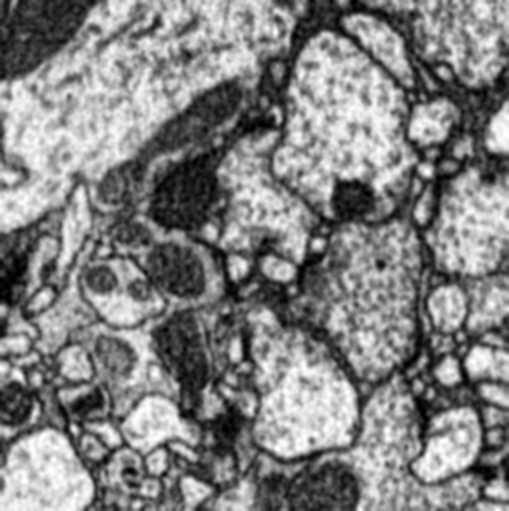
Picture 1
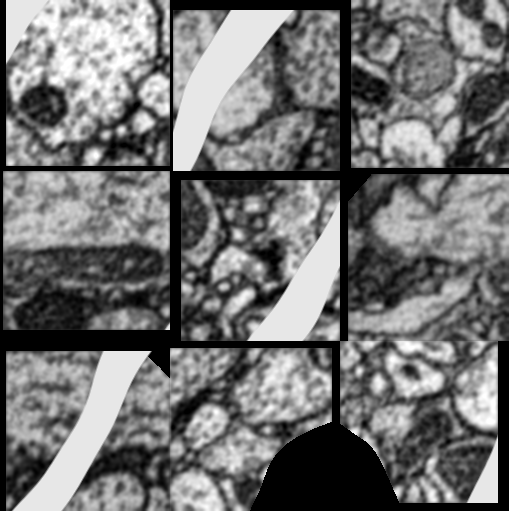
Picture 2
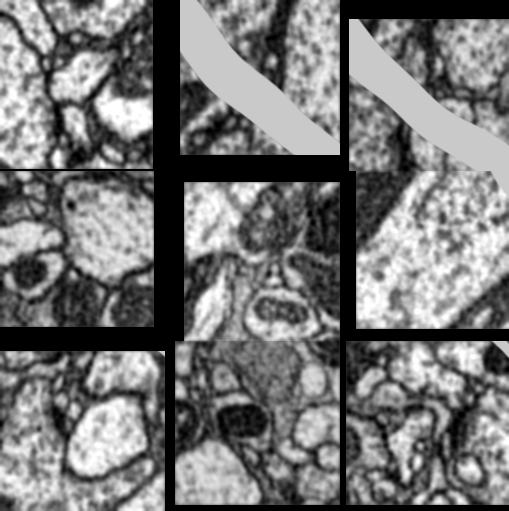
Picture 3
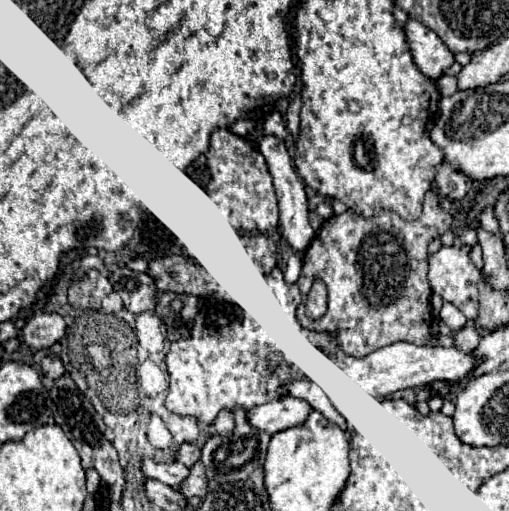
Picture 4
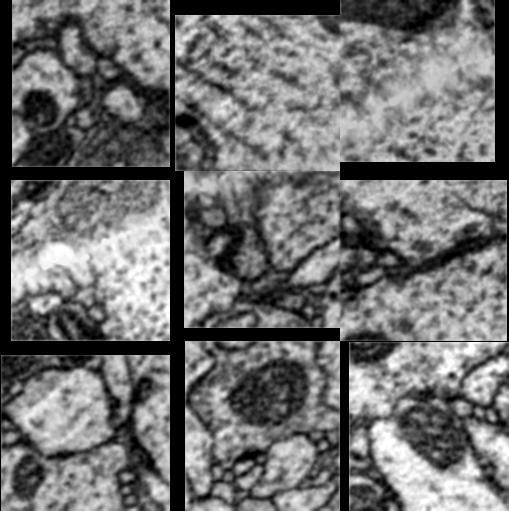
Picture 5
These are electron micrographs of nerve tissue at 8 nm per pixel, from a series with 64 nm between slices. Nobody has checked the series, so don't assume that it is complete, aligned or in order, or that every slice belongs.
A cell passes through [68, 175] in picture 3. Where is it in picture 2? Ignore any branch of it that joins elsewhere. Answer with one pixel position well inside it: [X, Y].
[479, 345]

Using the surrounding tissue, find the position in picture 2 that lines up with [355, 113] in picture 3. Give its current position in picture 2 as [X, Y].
[185, 352]

